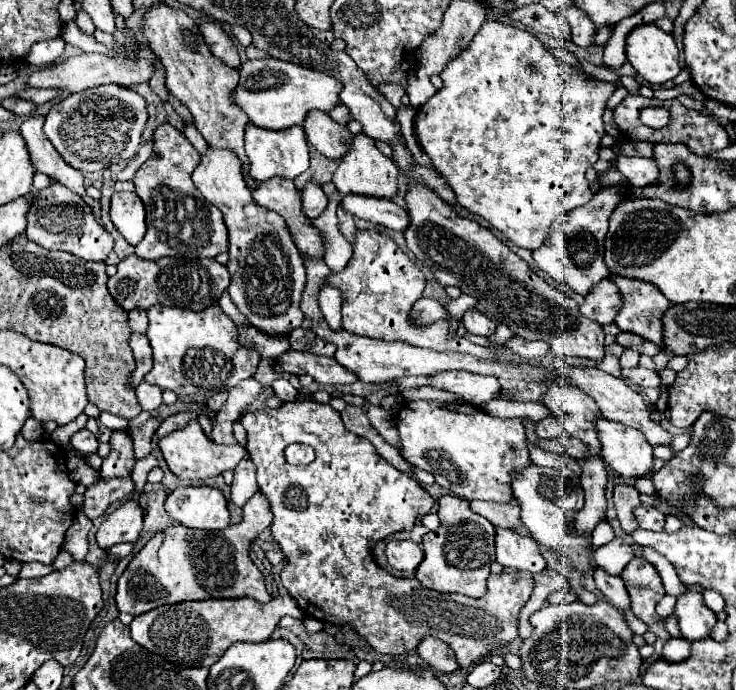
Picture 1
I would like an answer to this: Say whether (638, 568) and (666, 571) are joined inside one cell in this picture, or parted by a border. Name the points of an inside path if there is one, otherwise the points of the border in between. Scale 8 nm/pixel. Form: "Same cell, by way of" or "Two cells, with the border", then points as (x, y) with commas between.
Two cells, with the border (638, 553), (645, 560), (647, 560), (647, 562), (650, 562), (655, 567), (655, 570), (657, 570), (659, 576), (661, 577), (666, 595)

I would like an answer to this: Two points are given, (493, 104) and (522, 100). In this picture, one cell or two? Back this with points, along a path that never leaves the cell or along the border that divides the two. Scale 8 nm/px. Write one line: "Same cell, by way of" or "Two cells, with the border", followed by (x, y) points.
Same cell, by way of (508, 94)

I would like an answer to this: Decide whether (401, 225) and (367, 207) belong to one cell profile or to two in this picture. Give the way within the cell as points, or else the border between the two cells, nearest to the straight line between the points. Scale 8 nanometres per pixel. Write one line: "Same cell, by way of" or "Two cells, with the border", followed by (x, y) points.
Same cell, by way of (384, 217)

